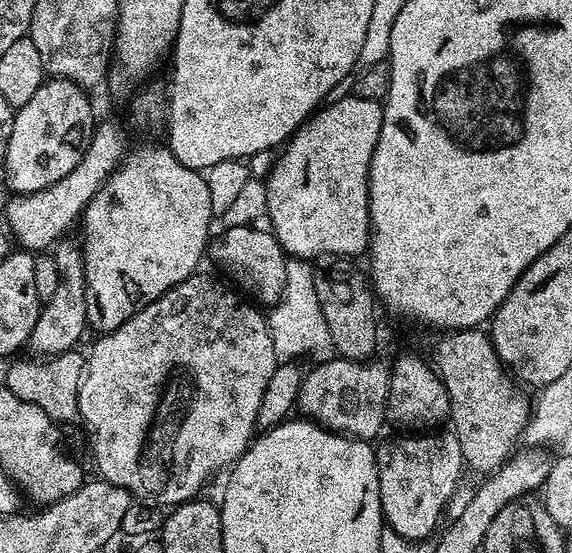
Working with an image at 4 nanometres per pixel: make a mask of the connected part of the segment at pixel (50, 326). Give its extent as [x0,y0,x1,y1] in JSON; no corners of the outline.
[29,241,88,357]

